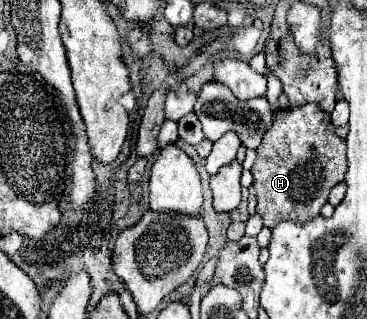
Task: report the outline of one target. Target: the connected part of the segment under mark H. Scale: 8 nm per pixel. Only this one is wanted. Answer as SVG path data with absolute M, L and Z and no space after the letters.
M303 104L289 110L275 112L271 128L265 132L261 146L257 148L257 160L251 168L253 174L253 190L257 198L257 212L263 216L263 222L267 228L275 228L281 220L293 220L293 222L307 222L315 216L319 216L323 204L327 202L329 190L345 180L347 172L347 152L345 152L345 140L337 136L331 128L325 126L325 120L329 114L325 114L317 104Z

